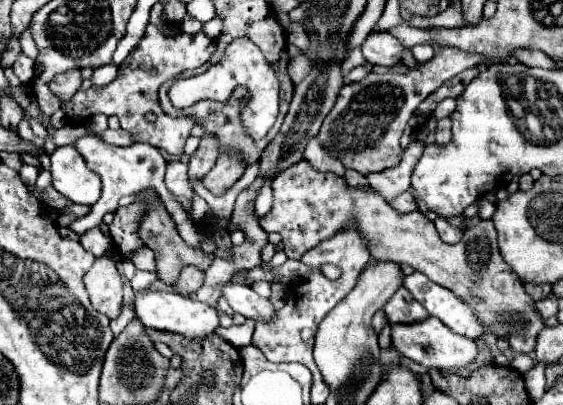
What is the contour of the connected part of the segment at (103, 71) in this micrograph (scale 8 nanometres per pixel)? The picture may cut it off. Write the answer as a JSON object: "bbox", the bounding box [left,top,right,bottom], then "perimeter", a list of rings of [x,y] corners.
{"bbox":[91,64,117,88],"perimeter":[[[105,64],[105,66],[99,66],[93,70],[93,76],[91,76],[91,82],[95,88],[101,88],[101,86],[107,86],[109,82],[113,82],[113,78],[117,76],[117,66],[111,66],[111,64]]]}

